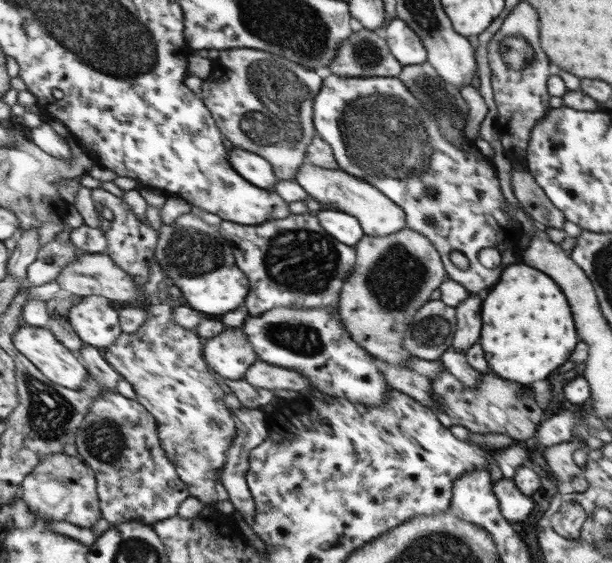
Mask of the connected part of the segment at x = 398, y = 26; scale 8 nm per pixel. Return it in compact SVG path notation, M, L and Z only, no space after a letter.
M396 18L390 21L383 35L394 56L404 66L424 64L429 59L429 50L405 20Z

